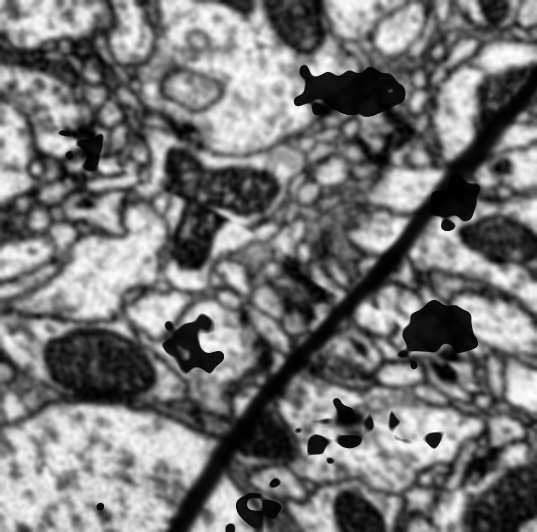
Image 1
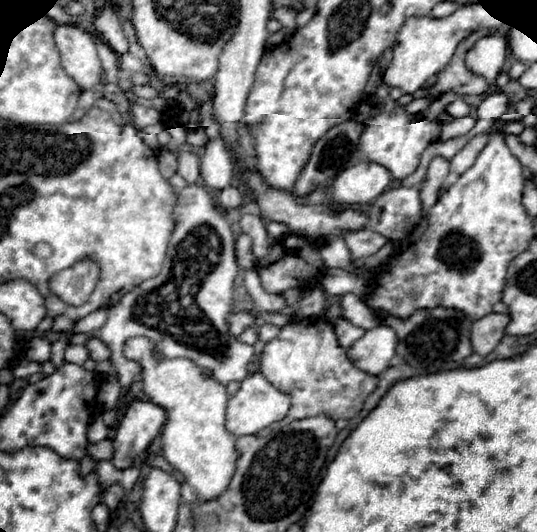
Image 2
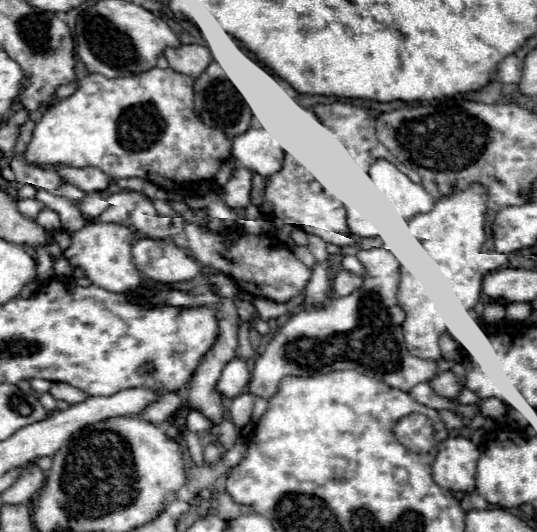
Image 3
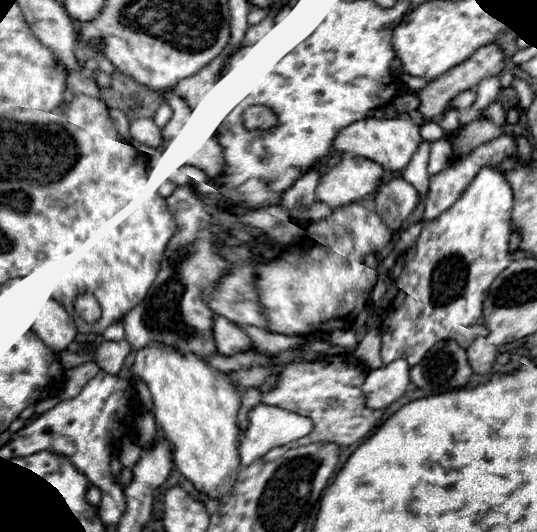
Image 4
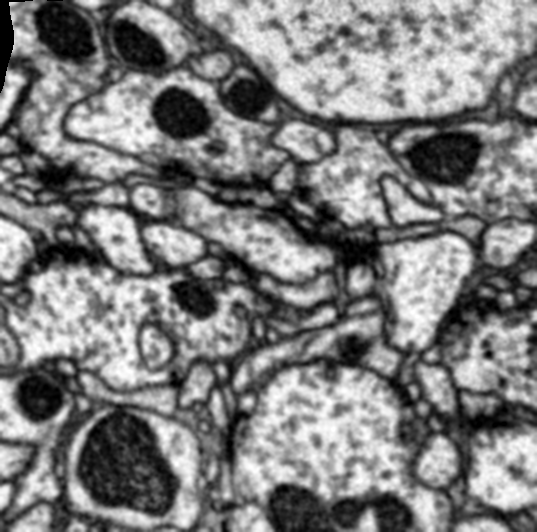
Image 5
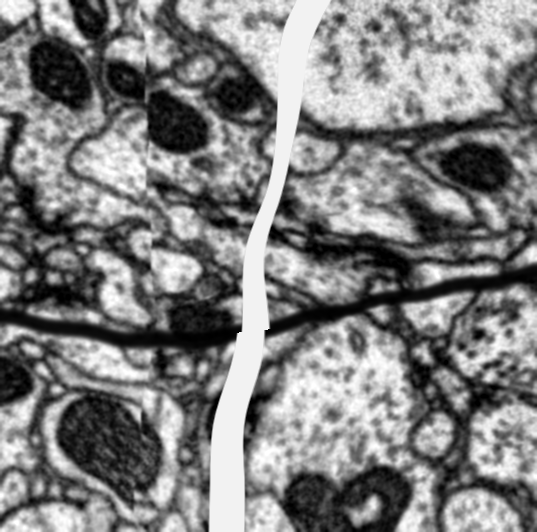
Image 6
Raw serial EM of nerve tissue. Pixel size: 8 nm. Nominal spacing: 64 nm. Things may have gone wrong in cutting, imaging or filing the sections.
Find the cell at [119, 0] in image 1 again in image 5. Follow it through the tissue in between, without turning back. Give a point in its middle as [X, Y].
[438, 464]

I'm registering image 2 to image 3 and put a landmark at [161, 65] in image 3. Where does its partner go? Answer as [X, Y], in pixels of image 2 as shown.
[495, 306]

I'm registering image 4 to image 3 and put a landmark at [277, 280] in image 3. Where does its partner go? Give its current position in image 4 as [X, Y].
[298, 284]

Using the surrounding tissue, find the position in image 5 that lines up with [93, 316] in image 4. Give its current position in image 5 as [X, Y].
[411, 422]

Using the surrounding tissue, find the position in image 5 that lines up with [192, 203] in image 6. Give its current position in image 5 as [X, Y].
[202, 186]

